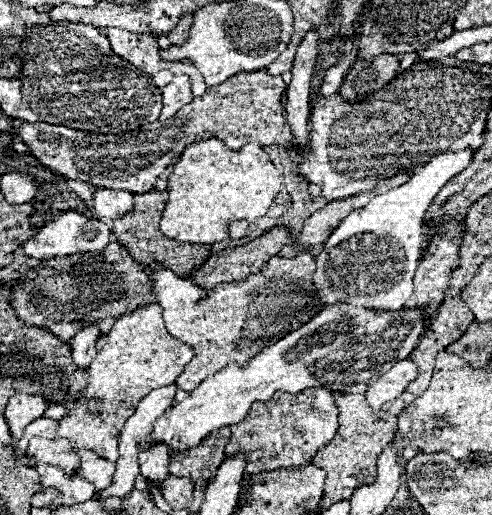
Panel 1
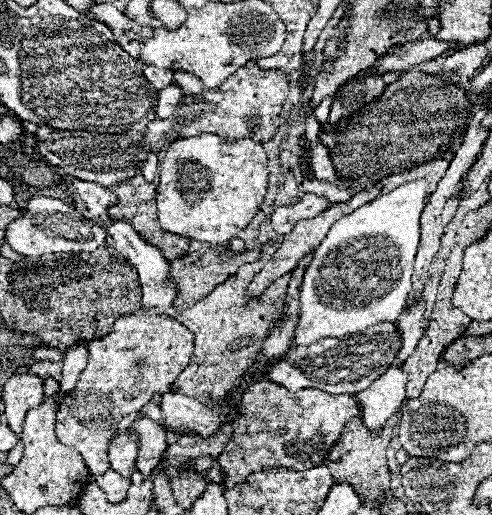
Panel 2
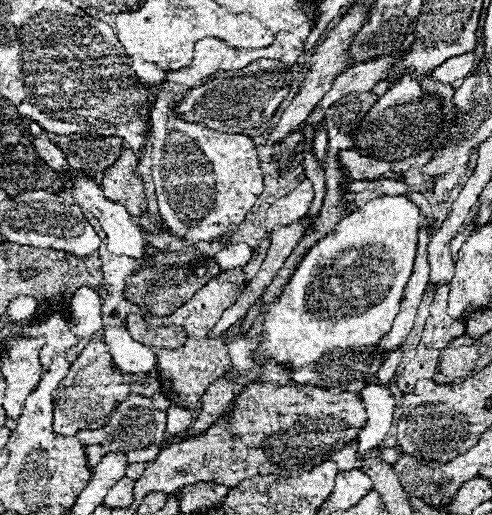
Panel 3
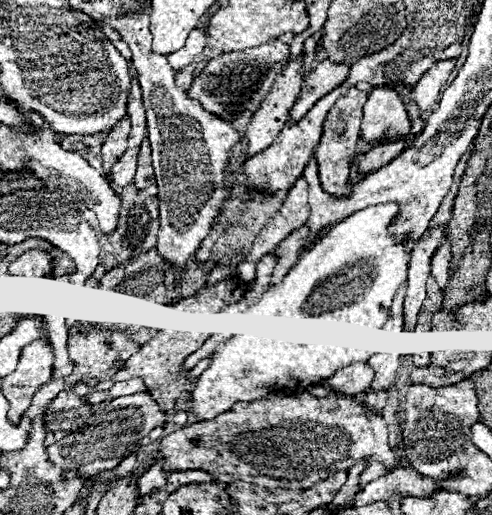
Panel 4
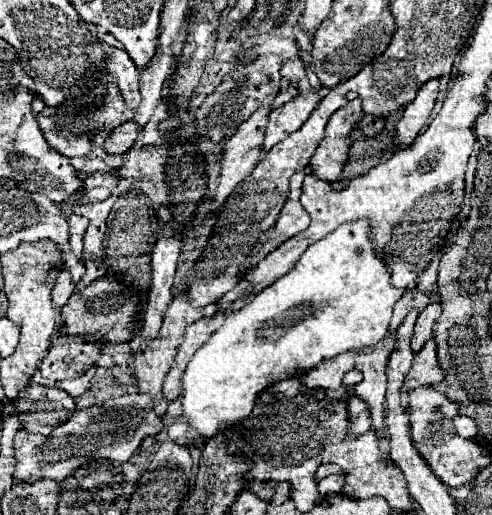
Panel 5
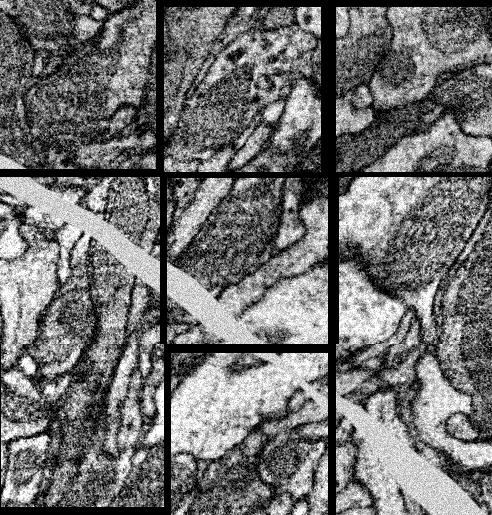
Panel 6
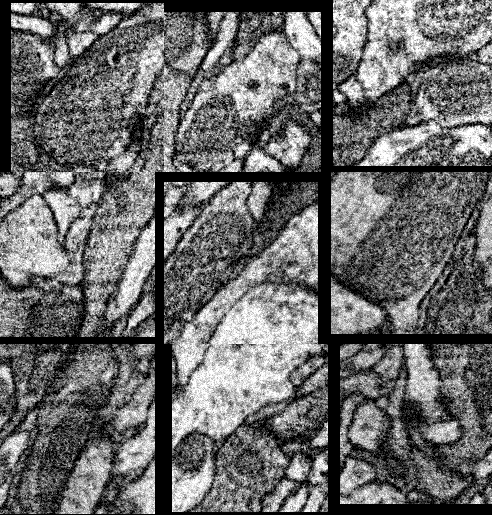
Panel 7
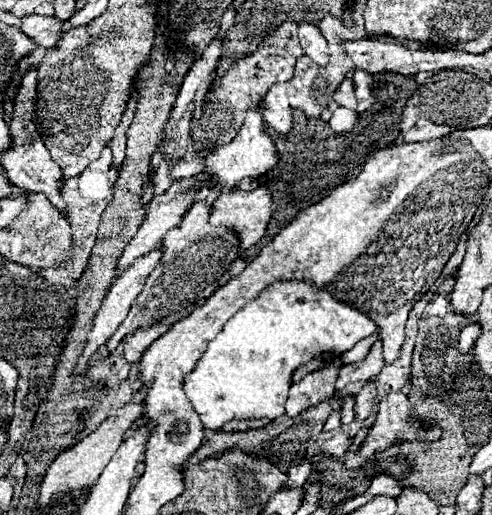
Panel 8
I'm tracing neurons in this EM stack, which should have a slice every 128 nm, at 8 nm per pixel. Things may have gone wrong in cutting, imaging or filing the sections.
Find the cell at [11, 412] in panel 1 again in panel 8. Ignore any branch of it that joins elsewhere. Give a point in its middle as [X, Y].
[41, 238]

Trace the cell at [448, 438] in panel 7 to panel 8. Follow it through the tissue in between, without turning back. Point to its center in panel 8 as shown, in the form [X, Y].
[393, 425]

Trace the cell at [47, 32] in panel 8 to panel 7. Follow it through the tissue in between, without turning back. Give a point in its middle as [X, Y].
[78, 43]

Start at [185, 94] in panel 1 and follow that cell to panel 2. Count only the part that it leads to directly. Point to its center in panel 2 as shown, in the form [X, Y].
[169, 97]

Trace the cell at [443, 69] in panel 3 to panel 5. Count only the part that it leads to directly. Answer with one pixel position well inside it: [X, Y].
[409, 128]

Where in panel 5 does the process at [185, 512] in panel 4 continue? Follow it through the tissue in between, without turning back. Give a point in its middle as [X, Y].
[249, 509]

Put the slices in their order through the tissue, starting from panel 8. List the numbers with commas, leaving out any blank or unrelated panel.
8, 7, 6, 5, 4, 3, 2, 1

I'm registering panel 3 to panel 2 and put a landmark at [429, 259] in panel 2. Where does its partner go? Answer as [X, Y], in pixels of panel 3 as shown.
[433, 261]

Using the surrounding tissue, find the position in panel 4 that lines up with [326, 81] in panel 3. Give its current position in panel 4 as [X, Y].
[324, 69]

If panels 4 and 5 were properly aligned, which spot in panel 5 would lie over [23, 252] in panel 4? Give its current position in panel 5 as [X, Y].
[16, 261]

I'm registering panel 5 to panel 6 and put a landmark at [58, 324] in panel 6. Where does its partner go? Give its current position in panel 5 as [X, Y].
[64, 318]

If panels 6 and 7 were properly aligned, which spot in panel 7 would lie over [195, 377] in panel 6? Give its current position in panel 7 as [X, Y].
[206, 360]

